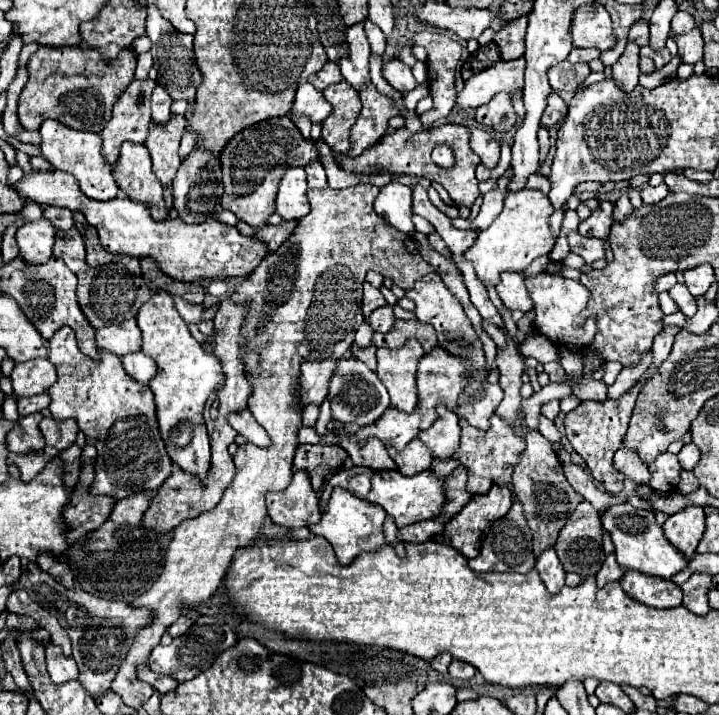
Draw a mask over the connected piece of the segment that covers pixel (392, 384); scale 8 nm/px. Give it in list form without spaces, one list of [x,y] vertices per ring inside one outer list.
[[[409,338],[399,350],[379,348],[377,350],[377,374],[391,396],[391,406],[401,412],[413,412],[417,408],[417,362],[425,350]]]

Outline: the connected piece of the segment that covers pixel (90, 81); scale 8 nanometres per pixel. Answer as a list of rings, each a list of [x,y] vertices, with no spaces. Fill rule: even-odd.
[[[39,46],[27,62],[29,80],[19,96],[19,124],[25,130],[39,130],[43,120],[53,118],[69,128],[101,132],[111,118],[117,98],[133,80],[135,62],[137,56],[133,50],[121,50],[113,62],[105,62],[93,48]]]

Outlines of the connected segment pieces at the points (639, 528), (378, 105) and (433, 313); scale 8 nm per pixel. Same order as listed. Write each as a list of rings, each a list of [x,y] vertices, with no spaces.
[[[629,504],[625,506],[611,506],[603,516],[603,528],[611,532],[611,540],[615,544],[615,556],[619,566],[627,570],[637,570],[649,576],[671,580],[675,574],[679,574],[683,568],[687,568],[689,560],[685,554],[681,554],[663,534],[663,528],[657,524],[655,514],[651,510],[633,508]]]
[[[367,84],[361,90],[361,102],[363,102],[363,110],[355,126],[351,128],[351,148],[347,152],[353,158],[361,154],[361,150],[367,150],[369,146],[377,144],[387,130],[389,118],[399,114],[393,100],[379,94],[373,84],[371,86]]]
[[[431,272],[431,274],[425,274],[423,278],[419,278],[413,286],[413,290],[407,292],[407,298],[411,298],[417,308],[415,308],[415,316],[419,322],[425,322],[425,324],[431,324],[435,330],[437,330],[437,338],[439,338],[439,346],[447,348],[451,354],[455,356],[461,356],[461,358],[467,358],[469,362],[473,362],[471,366],[485,366],[485,354],[483,354],[483,348],[481,348],[481,340],[477,338],[469,318],[465,316],[459,300],[445,288],[441,276],[437,272]]]

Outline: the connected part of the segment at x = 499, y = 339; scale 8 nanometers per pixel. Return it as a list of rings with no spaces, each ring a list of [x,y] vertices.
[[[483,322],[483,328],[489,332],[489,336],[495,340],[495,344],[497,344],[499,348],[505,348],[505,346],[507,346],[507,336],[505,336],[497,326],[493,326],[493,324],[489,324],[489,322]]]

